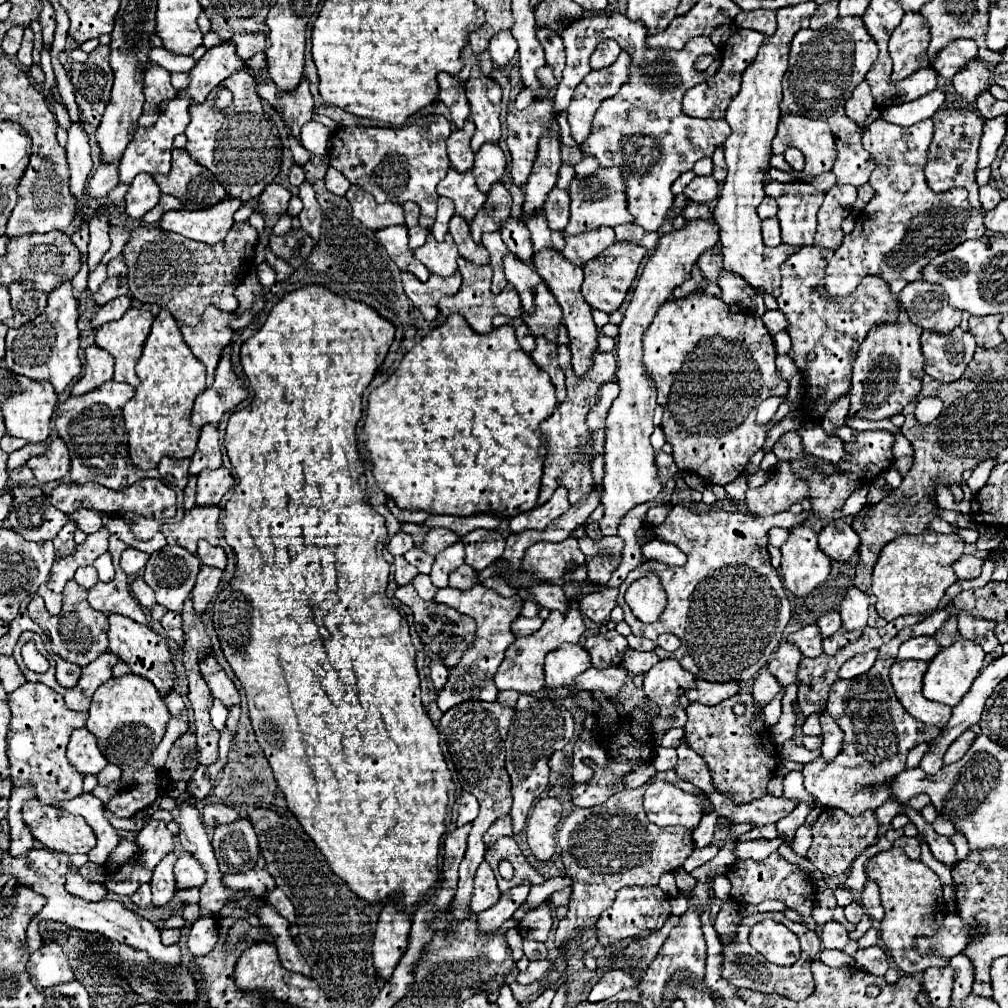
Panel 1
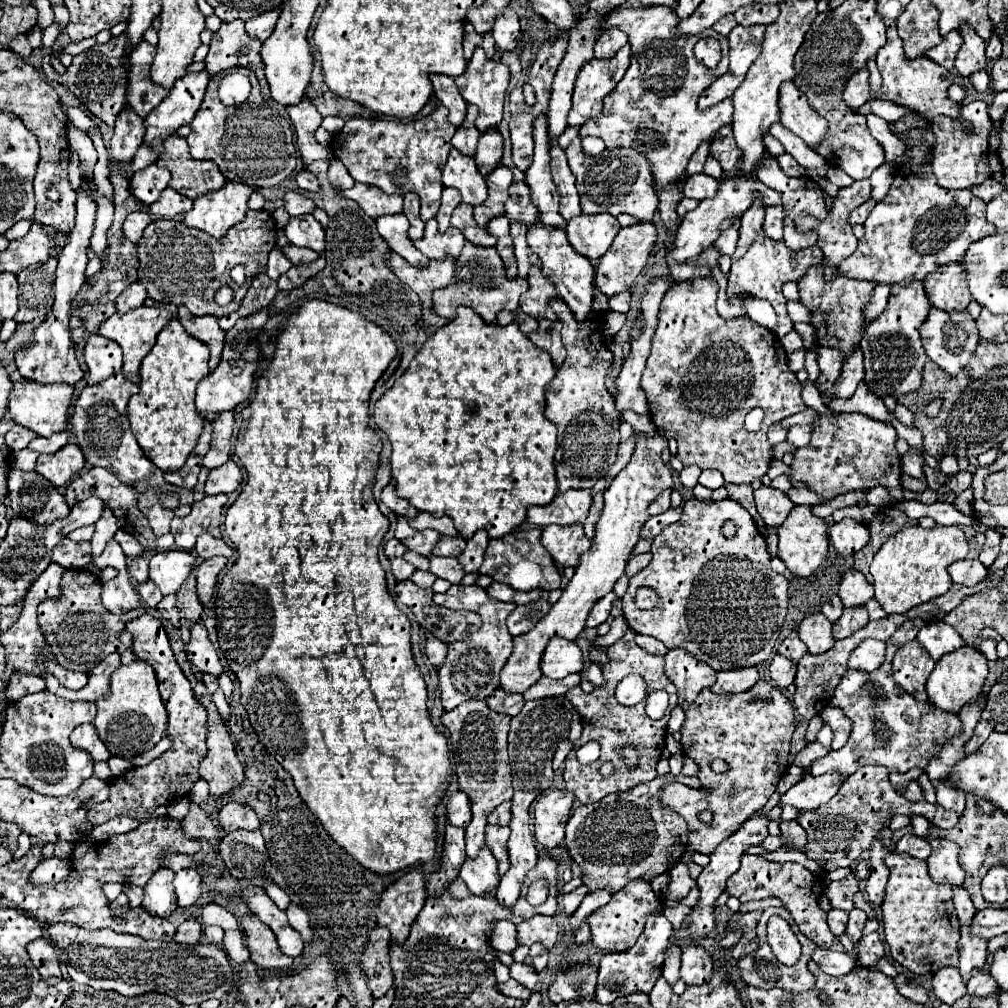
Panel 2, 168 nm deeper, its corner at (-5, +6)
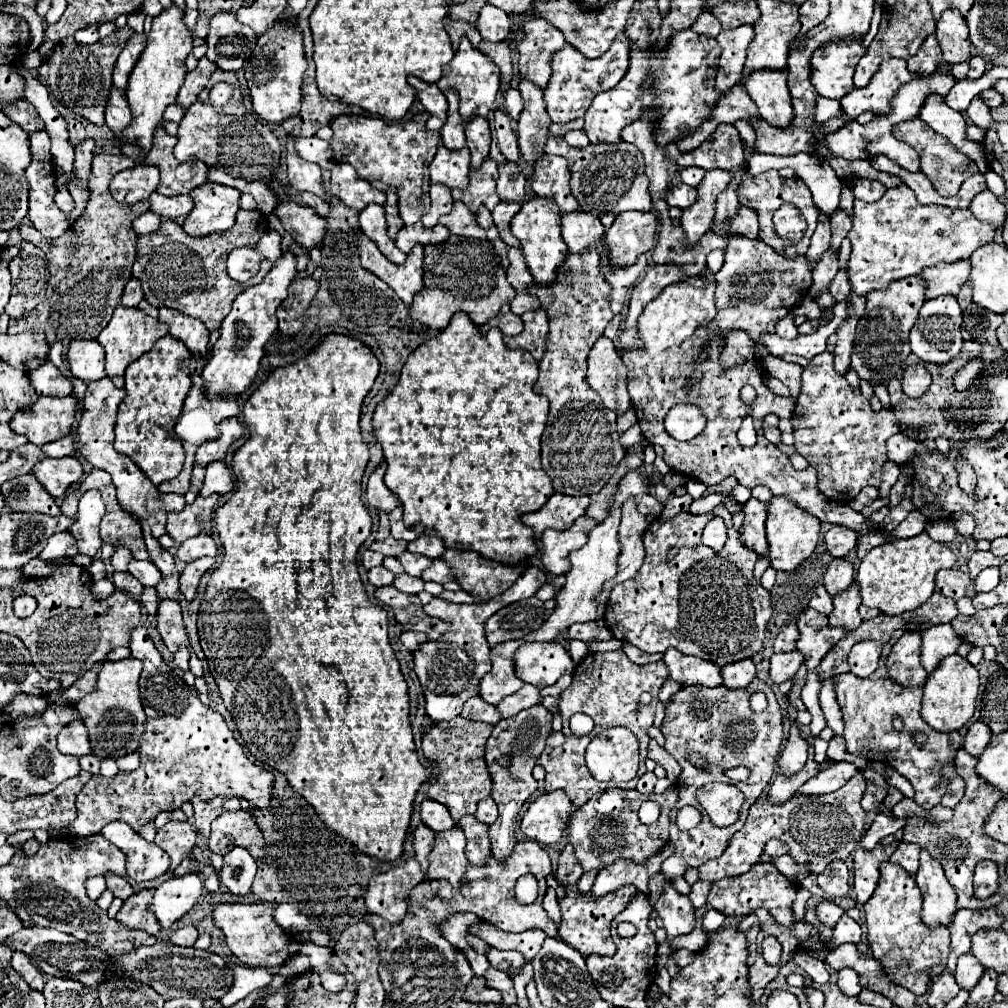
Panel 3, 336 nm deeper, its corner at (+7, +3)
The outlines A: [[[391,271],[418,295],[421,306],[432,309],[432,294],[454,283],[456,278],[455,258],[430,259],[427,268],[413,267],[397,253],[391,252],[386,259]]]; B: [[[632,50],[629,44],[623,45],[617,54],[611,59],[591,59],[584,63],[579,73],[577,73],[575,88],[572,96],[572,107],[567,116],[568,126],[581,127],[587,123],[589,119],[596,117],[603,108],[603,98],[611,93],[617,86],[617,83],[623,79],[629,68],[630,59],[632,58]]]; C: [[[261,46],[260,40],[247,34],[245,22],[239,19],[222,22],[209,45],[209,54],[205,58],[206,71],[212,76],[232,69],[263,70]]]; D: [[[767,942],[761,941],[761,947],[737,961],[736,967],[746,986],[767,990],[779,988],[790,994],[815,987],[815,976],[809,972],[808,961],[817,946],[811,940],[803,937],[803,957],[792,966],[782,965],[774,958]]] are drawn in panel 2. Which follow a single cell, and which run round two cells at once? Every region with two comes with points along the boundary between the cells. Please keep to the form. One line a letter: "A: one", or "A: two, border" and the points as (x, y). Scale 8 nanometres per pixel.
A: one
B: one
C: one
D: one

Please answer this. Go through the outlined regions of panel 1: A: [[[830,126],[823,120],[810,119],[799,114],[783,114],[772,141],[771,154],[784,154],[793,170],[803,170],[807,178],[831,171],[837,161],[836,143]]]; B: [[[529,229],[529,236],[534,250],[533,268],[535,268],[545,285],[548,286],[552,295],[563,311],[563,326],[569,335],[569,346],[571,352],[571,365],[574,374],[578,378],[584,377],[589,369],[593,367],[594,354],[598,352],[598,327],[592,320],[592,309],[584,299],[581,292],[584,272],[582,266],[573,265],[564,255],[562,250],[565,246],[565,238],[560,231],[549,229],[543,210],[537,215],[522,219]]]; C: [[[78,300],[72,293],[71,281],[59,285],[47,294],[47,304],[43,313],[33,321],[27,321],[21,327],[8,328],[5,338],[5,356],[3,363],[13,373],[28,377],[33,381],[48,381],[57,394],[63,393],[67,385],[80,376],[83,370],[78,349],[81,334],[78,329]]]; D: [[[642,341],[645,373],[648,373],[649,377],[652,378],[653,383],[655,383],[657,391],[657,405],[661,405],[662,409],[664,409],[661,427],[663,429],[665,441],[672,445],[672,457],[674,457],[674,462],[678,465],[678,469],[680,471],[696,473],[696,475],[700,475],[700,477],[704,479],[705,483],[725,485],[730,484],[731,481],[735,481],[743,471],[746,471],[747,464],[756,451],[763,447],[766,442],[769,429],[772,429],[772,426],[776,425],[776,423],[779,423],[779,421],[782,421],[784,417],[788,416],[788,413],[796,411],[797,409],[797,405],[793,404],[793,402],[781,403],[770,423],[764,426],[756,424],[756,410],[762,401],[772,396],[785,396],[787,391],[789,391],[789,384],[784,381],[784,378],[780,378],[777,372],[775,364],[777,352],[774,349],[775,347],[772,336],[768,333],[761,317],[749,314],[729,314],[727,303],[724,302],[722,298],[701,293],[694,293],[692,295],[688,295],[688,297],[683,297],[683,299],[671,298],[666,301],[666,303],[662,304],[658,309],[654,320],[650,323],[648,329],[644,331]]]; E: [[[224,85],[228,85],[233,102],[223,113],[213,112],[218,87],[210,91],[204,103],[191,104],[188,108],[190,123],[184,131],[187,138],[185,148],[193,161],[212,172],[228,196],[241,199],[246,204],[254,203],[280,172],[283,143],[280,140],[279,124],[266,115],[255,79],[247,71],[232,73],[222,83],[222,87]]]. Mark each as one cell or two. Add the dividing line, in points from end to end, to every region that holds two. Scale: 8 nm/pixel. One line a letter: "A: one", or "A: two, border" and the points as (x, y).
A: two, border (783, 153), (788, 146), (794, 146), (803, 155), (803, 170)
B: two, border (561, 252), (553, 248), (543, 248), (535, 254)
C: one
D: one
E: one

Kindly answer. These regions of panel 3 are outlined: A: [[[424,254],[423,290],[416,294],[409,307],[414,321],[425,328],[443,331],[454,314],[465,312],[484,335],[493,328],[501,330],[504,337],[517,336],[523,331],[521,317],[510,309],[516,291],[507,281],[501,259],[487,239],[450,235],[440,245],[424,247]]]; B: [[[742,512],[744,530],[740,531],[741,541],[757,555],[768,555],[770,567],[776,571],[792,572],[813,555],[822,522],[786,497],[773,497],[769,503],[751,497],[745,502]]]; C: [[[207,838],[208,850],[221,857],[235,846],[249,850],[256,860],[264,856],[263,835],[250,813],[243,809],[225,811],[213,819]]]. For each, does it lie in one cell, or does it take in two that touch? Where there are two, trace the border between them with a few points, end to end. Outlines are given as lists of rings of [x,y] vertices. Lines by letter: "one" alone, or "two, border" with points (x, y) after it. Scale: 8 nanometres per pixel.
A: two, border (509, 303), (505, 303), (480, 327)
B: two, border (767, 503), (765, 537), (768, 554)
C: one

